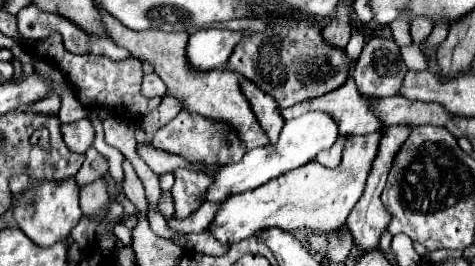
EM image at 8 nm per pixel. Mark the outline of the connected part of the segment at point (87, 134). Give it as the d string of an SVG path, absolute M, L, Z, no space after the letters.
M80 119L76 123L62 125L64 143L74 153L86 153L88 147L92 147L92 143L94 143L94 135L96 135L94 127L88 119Z

